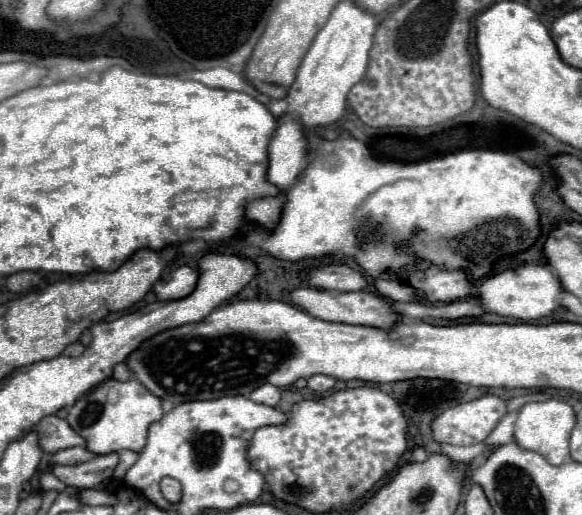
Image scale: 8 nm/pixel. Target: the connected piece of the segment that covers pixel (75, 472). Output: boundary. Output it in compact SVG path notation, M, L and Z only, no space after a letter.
M118 452L100 454L92 462L76 466L52 466L52 474L66 486L74 488L106 488L112 480L112 472L118 464Z

